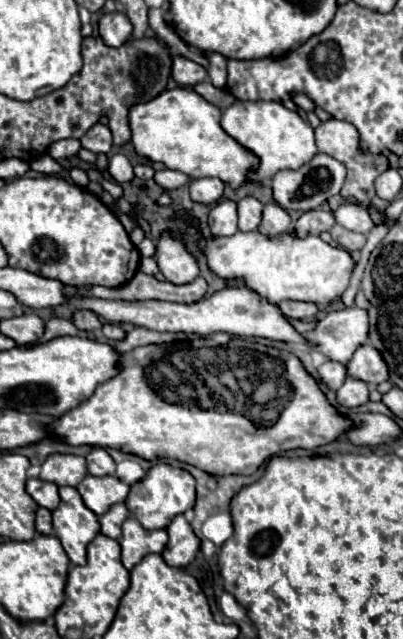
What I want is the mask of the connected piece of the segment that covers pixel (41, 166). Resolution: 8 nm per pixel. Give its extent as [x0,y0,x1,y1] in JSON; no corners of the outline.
[30,154,63,175]

